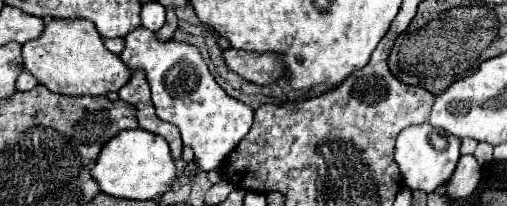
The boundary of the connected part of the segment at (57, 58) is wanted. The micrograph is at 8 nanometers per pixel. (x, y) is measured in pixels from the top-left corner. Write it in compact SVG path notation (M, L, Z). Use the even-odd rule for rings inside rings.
M81 18L47 20L45 34L23 46L23 62L39 84L65 96L101 96L119 92L119 88L123 88L131 78L131 70L121 62L121 58L105 48L93 22Z

